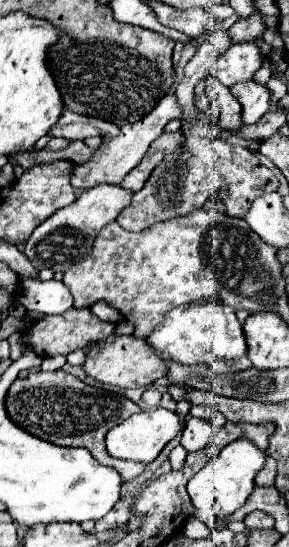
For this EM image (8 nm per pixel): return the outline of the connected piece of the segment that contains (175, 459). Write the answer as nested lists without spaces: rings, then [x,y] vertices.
[[[178,445],[176,449],[172,449],[172,453],[170,453],[170,457],[168,457],[172,469],[180,469],[180,467],[184,465],[184,459],[186,459],[186,451],[184,451],[182,445]]]

